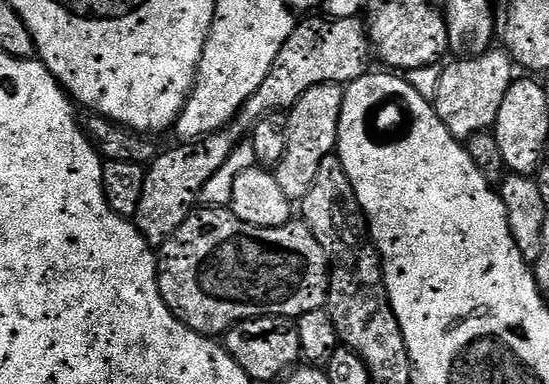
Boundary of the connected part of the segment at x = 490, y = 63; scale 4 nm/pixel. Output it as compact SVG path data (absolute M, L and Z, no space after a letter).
M490 50L482 56L457 58L441 68L437 97L431 101L437 109L439 118L455 139L466 142L473 135L488 132L499 118L499 106L503 106L503 97L513 85L515 79L515 61L508 51Z

